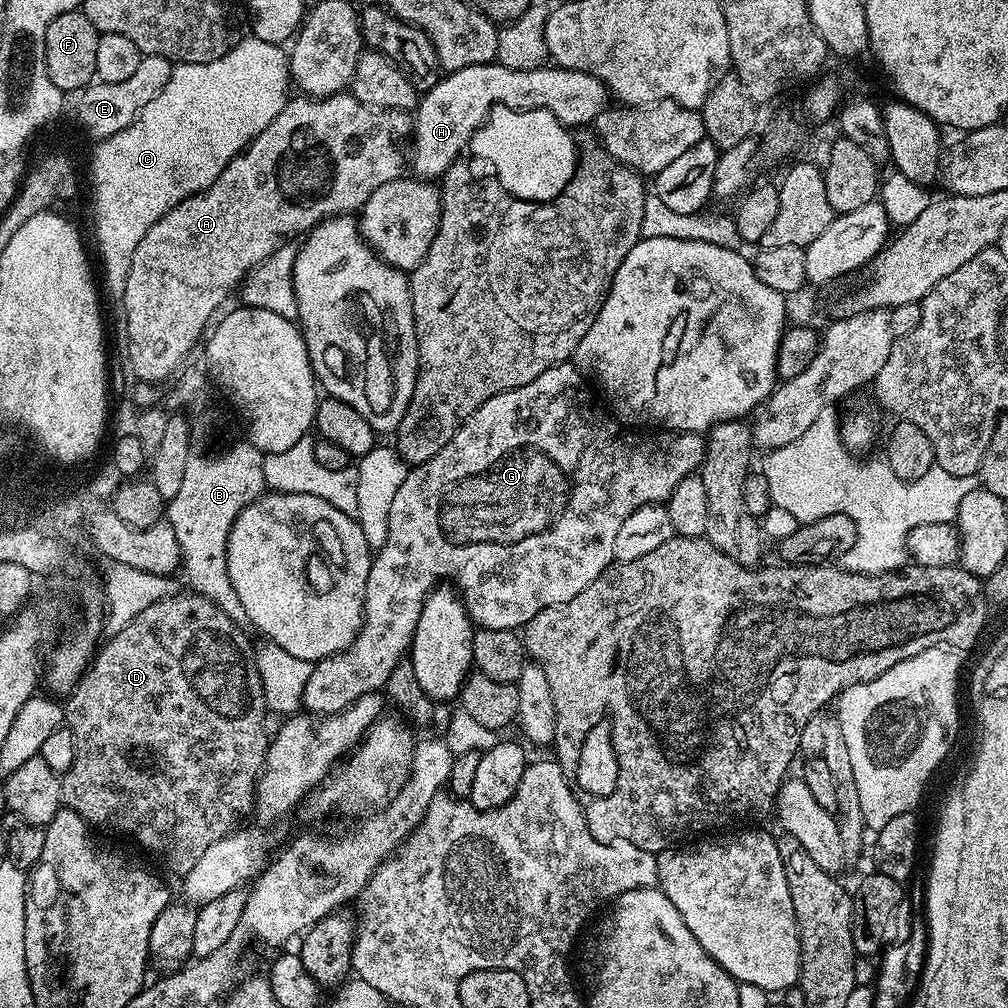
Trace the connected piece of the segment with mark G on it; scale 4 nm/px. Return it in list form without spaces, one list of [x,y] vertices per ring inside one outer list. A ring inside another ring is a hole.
[[[565,362],[538,374],[538,378],[534,378],[534,382],[526,382],[526,386],[511,388],[482,402],[482,406],[478,406],[474,414],[470,414],[462,421],[454,438],[450,438],[450,442],[446,442],[446,446],[442,446],[442,450],[438,450],[434,458],[430,458],[425,464],[415,465],[407,473],[405,481],[398,489],[398,494],[394,497],[394,502],[391,503],[386,542],[374,552],[372,557],[370,574],[366,578],[363,623],[360,632],[346,650],[336,652],[333,656],[312,664],[310,678],[306,681],[303,702],[303,707],[309,713],[320,718],[328,717],[349,708],[356,699],[362,698],[367,692],[383,689],[386,678],[390,678],[390,670],[394,670],[394,666],[398,666],[398,662],[411,649],[424,599],[437,585],[446,581],[444,579],[453,580],[452,584],[459,599],[463,601],[464,608],[476,628],[520,630],[530,622],[530,618],[534,618],[534,614],[538,614],[538,610],[546,610],[546,606],[554,606],[558,602],[570,602],[574,594],[586,590],[586,586],[590,586],[594,578],[598,578],[598,574],[602,574],[608,565],[613,563],[614,538],[618,534],[618,529],[622,527],[622,522],[626,522],[627,516],[647,504],[664,504],[674,494],[674,486],[678,486],[682,478],[693,475],[700,468],[705,452],[705,437],[701,433],[633,430],[617,420],[615,415],[609,414],[603,407],[600,409],[596,405],[596,400],[584,380],[587,379],[576,369],[575,364]]]

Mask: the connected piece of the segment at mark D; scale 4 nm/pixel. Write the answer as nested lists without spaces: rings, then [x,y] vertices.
[[[173,594],[154,606],[146,606],[130,626],[111,633],[99,645],[92,662],[85,670],[77,686],[66,697],[64,724],[66,732],[72,735],[72,761],[60,776],[60,802],[63,807],[74,810],[86,823],[100,828],[113,828],[124,836],[133,836],[152,856],[157,856],[176,878],[182,878],[194,870],[198,858],[208,847],[214,846],[223,836],[237,827],[236,819],[253,811],[256,783],[264,771],[264,760],[270,741],[269,733],[264,733],[264,687],[256,669],[253,645],[248,645],[249,637],[241,632],[218,606],[209,598],[187,594]]]

